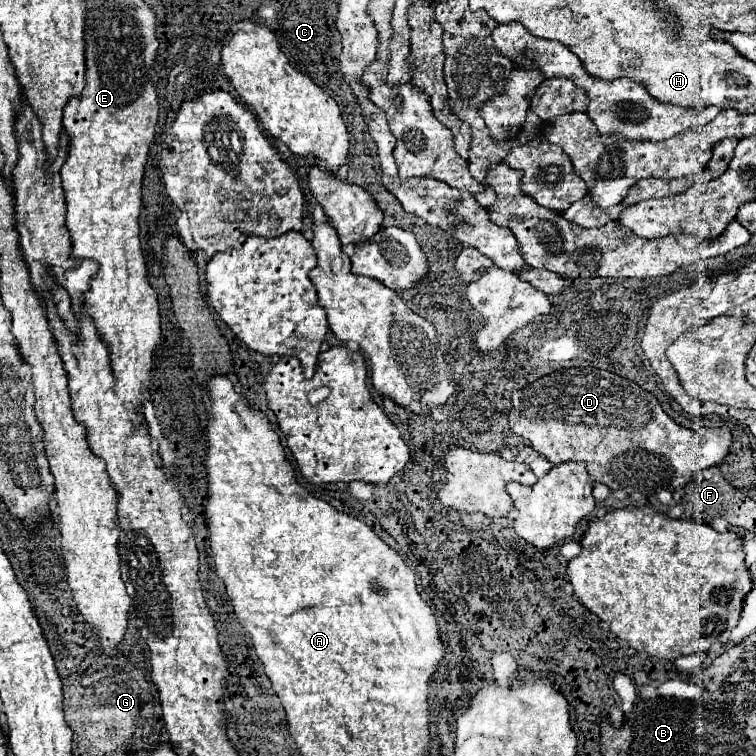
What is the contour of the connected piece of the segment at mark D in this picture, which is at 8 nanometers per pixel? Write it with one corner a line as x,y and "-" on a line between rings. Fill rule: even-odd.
572,367
552,373
552,379
540,377
528,389
512,393
512,409
508,411
508,425
514,435
526,439
534,451
544,455
552,465
564,461
584,461
594,481
610,489
624,489
628,495
640,491
644,495
658,493
660,489
674,491
692,481
700,471
718,465
730,449
730,429
686,429
674,423
660,407
658,399
638,387
636,383
594,367

